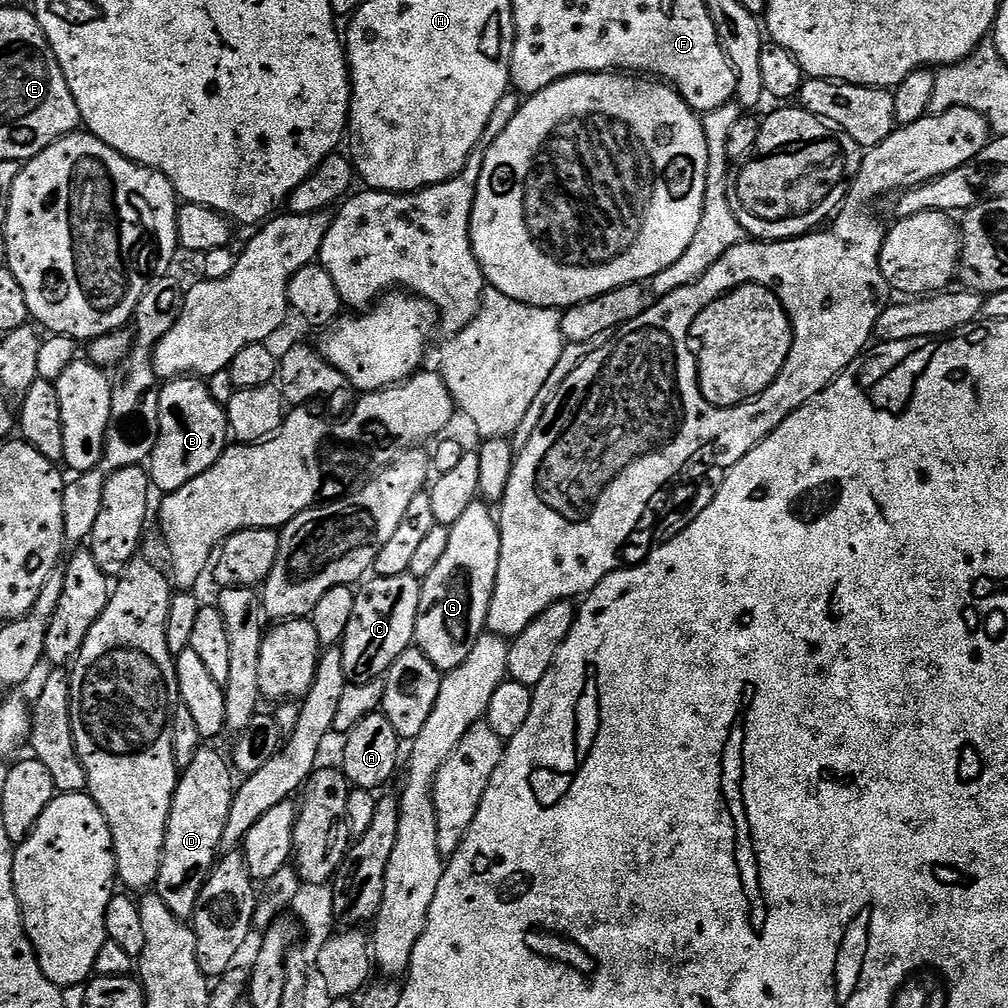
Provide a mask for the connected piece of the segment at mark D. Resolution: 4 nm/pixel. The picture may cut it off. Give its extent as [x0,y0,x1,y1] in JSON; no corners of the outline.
[154,746,234,921]

